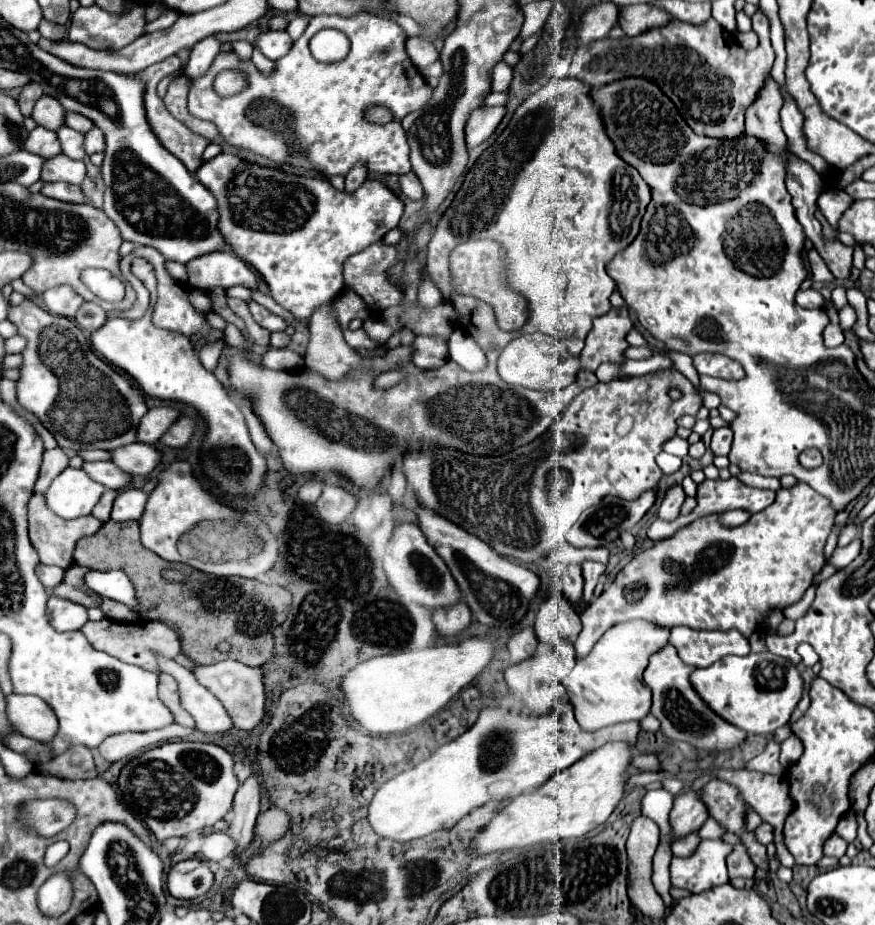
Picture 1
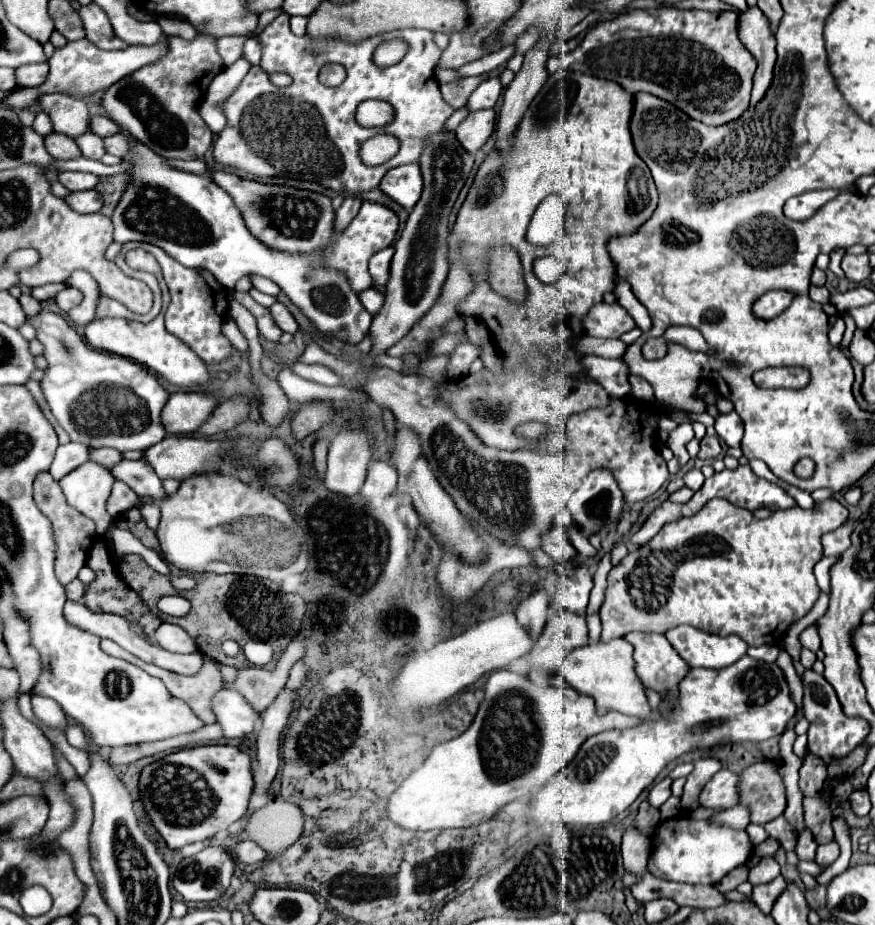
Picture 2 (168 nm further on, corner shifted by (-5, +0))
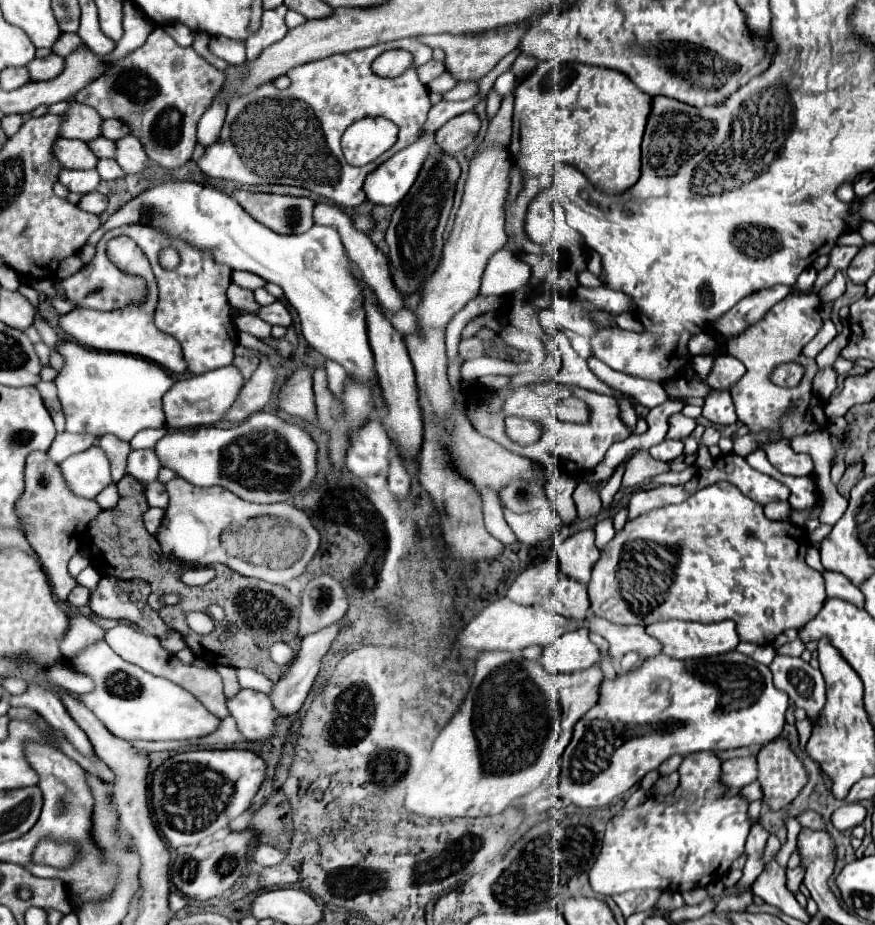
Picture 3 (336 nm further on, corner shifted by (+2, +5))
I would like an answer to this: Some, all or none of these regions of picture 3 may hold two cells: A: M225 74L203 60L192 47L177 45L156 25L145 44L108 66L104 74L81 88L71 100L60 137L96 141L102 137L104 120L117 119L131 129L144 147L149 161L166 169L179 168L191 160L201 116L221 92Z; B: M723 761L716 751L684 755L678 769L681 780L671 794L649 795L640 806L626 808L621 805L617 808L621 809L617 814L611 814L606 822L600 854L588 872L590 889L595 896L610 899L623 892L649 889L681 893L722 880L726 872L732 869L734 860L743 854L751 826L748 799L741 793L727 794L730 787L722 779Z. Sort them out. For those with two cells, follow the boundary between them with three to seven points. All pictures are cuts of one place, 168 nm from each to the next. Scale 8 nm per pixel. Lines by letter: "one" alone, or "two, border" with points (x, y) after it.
A: two, border (73, 100), (92, 107), (104, 119)
B: one

